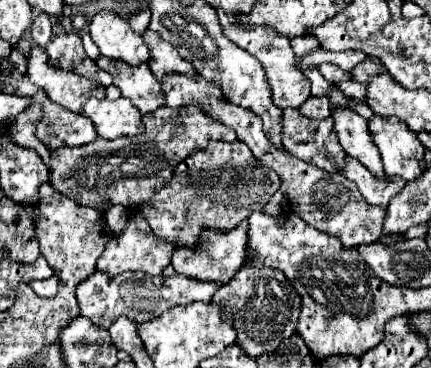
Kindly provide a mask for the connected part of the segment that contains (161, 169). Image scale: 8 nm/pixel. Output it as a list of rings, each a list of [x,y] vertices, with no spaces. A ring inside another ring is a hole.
[[[195,106],[185,108],[157,108],[155,112],[147,114],[143,118],[145,132],[143,136],[127,138],[123,136],[123,144],[119,148],[109,146],[107,142],[107,154],[87,152],[79,160],[71,158],[71,166],[67,172],[51,170],[49,184],[75,200],[81,206],[93,206],[93,208],[109,208],[113,204],[123,204],[125,208],[135,208],[135,204],[147,202],[159,188],[171,180],[171,172],[175,170],[175,164],[185,160],[191,152],[205,148],[207,142],[223,140],[233,142],[237,140],[235,132],[227,130],[225,124],[213,120],[209,112]],[[83,174],[83,176],[81,176]]]

